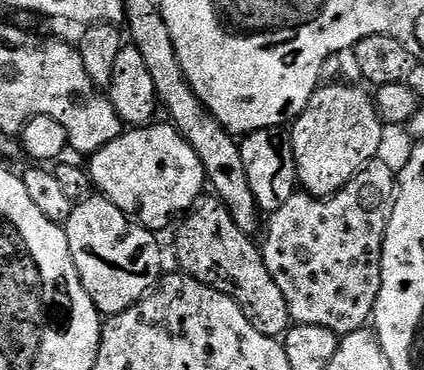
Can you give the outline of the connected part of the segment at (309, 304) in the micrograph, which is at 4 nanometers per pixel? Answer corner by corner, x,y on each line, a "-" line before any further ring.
377,159
368,164
333,197
311,197
303,191
294,192
286,203
282,203
282,207
267,218
262,240
266,271
270,271
274,283
278,283
282,295
286,295
295,324
326,327
343,335
365,328
372,321
378,291
382,287
382,249
386,227
398,196
397,174
394,169
392,173
391,167
383,165
382,161

